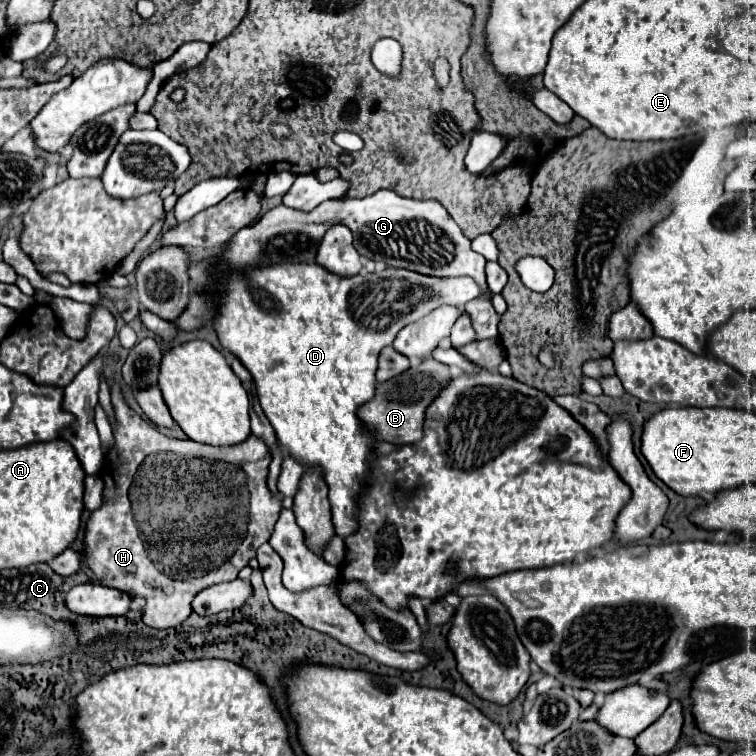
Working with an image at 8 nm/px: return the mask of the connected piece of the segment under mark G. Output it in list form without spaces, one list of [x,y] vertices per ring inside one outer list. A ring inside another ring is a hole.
[[[378,190],[376,194],[362,198],[362,200],[328,200],[316,206],[312,212],[300,212],[300,210],[284,210],[284,206],[276,206],[268,210],[258,222],[254,224],[276,224],[276,218],[280,218],[280,226],[246,226],[242,228],[224,248],[224,260],[226,260],[226,272],[230,270],[248,270],[248,268],[260,268],[270,264],[282,264],[282,262],[314,262],[320,238],[324,232],[342,222],[346,224],[354,234],[354,246],[356,250],[370,258],[370,260],[382,260],[386,266],[406,268],[420,274],[432,274],[432,276],[472,276],[476,284],[482,288],[482,296],[468,302],[464,309],[472,314],[474,330],[478,340],[494,338],[498,336],[498,320],[500,314],[494,310],[492,300],[488,296],[488,284],[486,284],[486,258],[478,256],[470,248],[470,240],[466,234],[454,224],[452,216],[438,204],[438,200],[414,200],[406,196],[398,196],[390,190]]]

